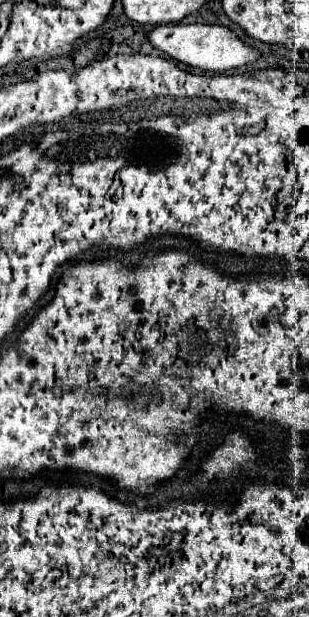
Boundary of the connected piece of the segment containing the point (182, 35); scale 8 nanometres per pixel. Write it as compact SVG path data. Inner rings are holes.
M157 25L153 31L149 31L147 39L155 49L163 51L171 59L203 71L227 71L259 57L259 53L247 43L239 41L231 29L219 25Z

